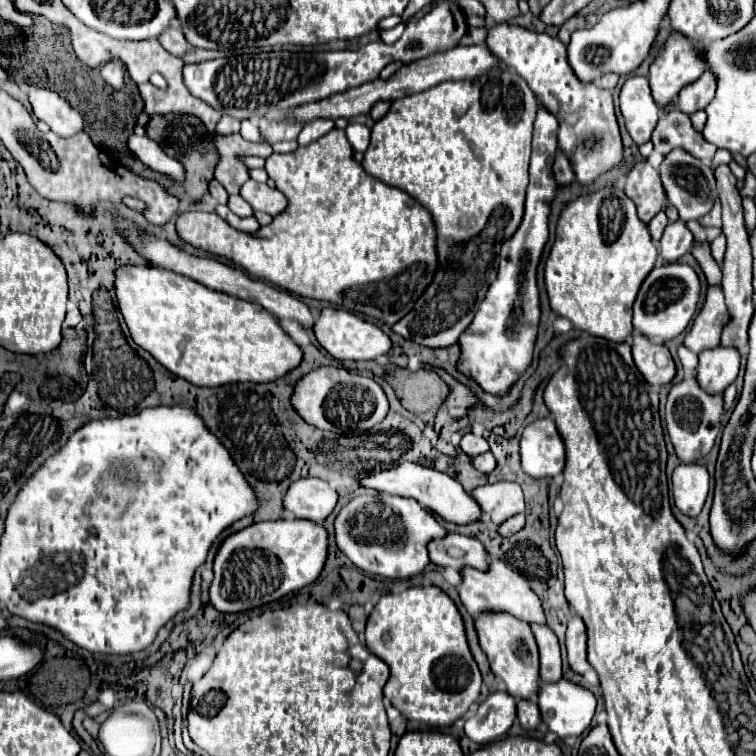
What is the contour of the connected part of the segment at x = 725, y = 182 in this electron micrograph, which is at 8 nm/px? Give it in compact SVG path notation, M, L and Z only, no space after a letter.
M721 164L715 170L715 180L717 180L717 192L719 192L719 200L721 200L721 208L723 208L723 234L727 238L727 252L725 252L725 260L723 260L723 292L725 292L725 302L731 314L731 320L727 322L723 336L721 336L721 344L723 346L737 346L739 350L747 346L747 328L749 328L749 320L753 316L753 286L751 286L751 246L749 246L749 234L747 234L747 226L743 222L743 206L741 206L741 194L737 190L737 178L733 176L733 172L729 170L729 166Z

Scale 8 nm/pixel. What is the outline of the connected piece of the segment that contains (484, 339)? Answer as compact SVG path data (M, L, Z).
M539 104L533 124L533 154L529 166L531 180L527 188L523 222L515 236L509 238L501 248L497 282L493 282L489 294L475 314L475 320L459 338L459 344L463 348L461 372L473 376L483 390L493 394L505 394L511 384L525 372L533 356L533 344L539 324L539 292L535 284L535 272L543 246L549 238L547 216L557 186L551 170L557 150L557 128L557 118L549 114L543 104Z

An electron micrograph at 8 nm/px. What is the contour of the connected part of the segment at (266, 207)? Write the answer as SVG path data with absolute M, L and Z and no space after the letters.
M247 180L241 186L241 196L251 204L253 210L267 212L271 216L283 212L287 206L287 198L277 188L269 188L267 184L259 184L253 180Z

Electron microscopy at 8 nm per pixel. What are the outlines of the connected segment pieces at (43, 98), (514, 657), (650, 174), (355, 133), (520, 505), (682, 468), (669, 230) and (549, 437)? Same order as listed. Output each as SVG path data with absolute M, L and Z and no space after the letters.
M37 86L29 88L29 102L39 120L43 120L57 136L71 138L83 130L83 118L53 90Z
M487 612L475 618L475 628L491 670L507 684L507 692L517 700L533 700L539 690L539 652L529 624L505 612Z
M639 160L631 168L625 194L635 202L637 214L645 224L663 208L665 202L665 190L659 180L659 172L647 160Z
M350 122L345 129L347 140L357 152L365 152L369 146L369 134L371 130L367 126L359 123Z
M497 482L497 484L485 484L469 492L475 502L481 506L485 514L491 516L495 524L505 522L505 518L519 514L525 510L523 492L521 486L515 482Z
M697 462L679 464L673 470L671 490L673 490L675 506L687 516L697 516L701 512L707 492L709 492L707 468Z
M681 220L667 224L661 238L661 258L665 262L677 262L685 252L689 252L693 234L685 228Z
M551 416L525 426L519 440L521 468L531 478L555 476L565 466L565 446Z

